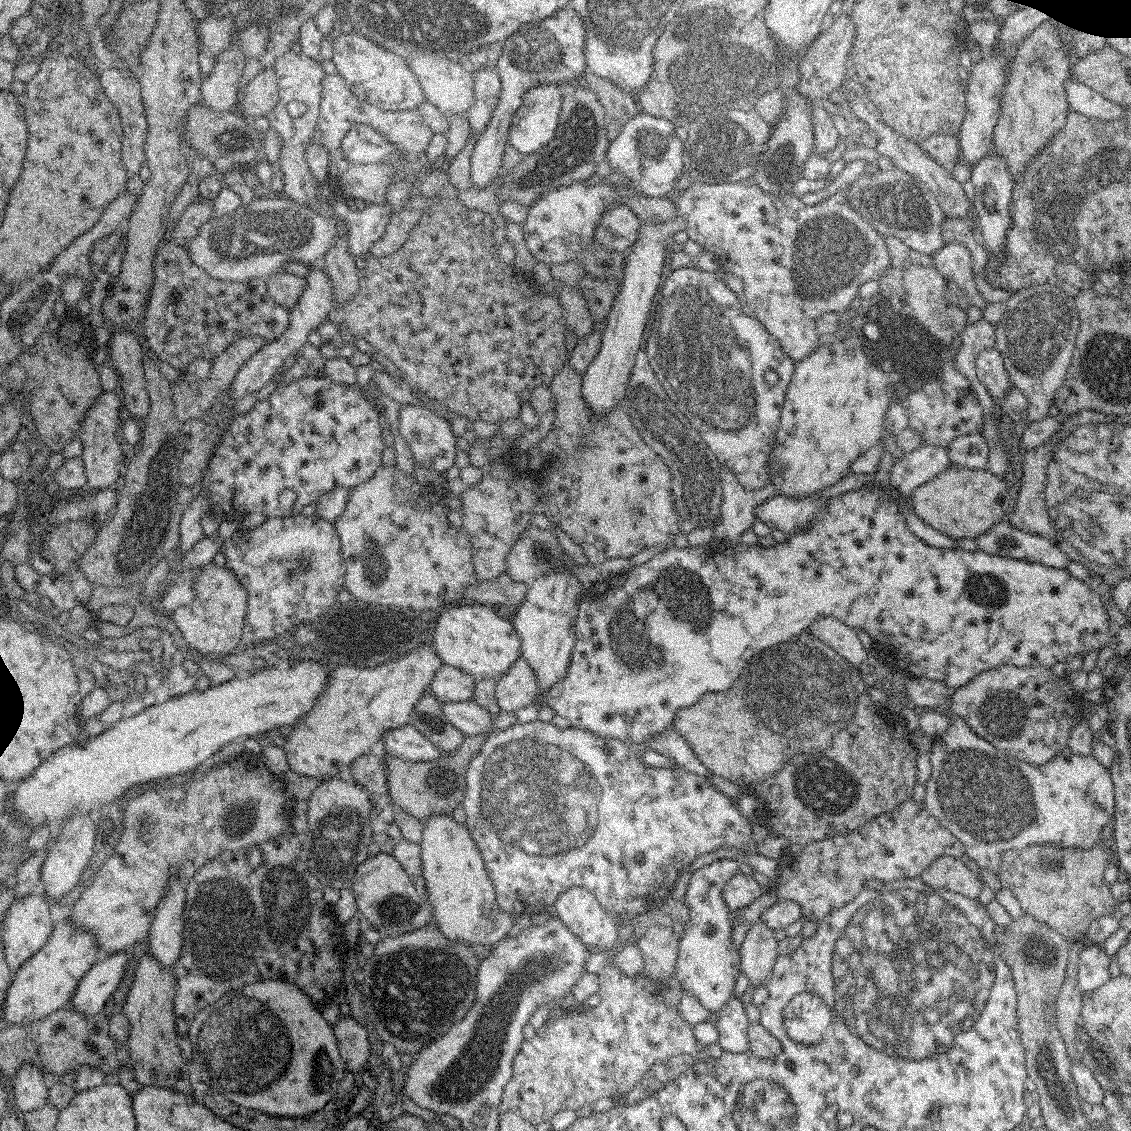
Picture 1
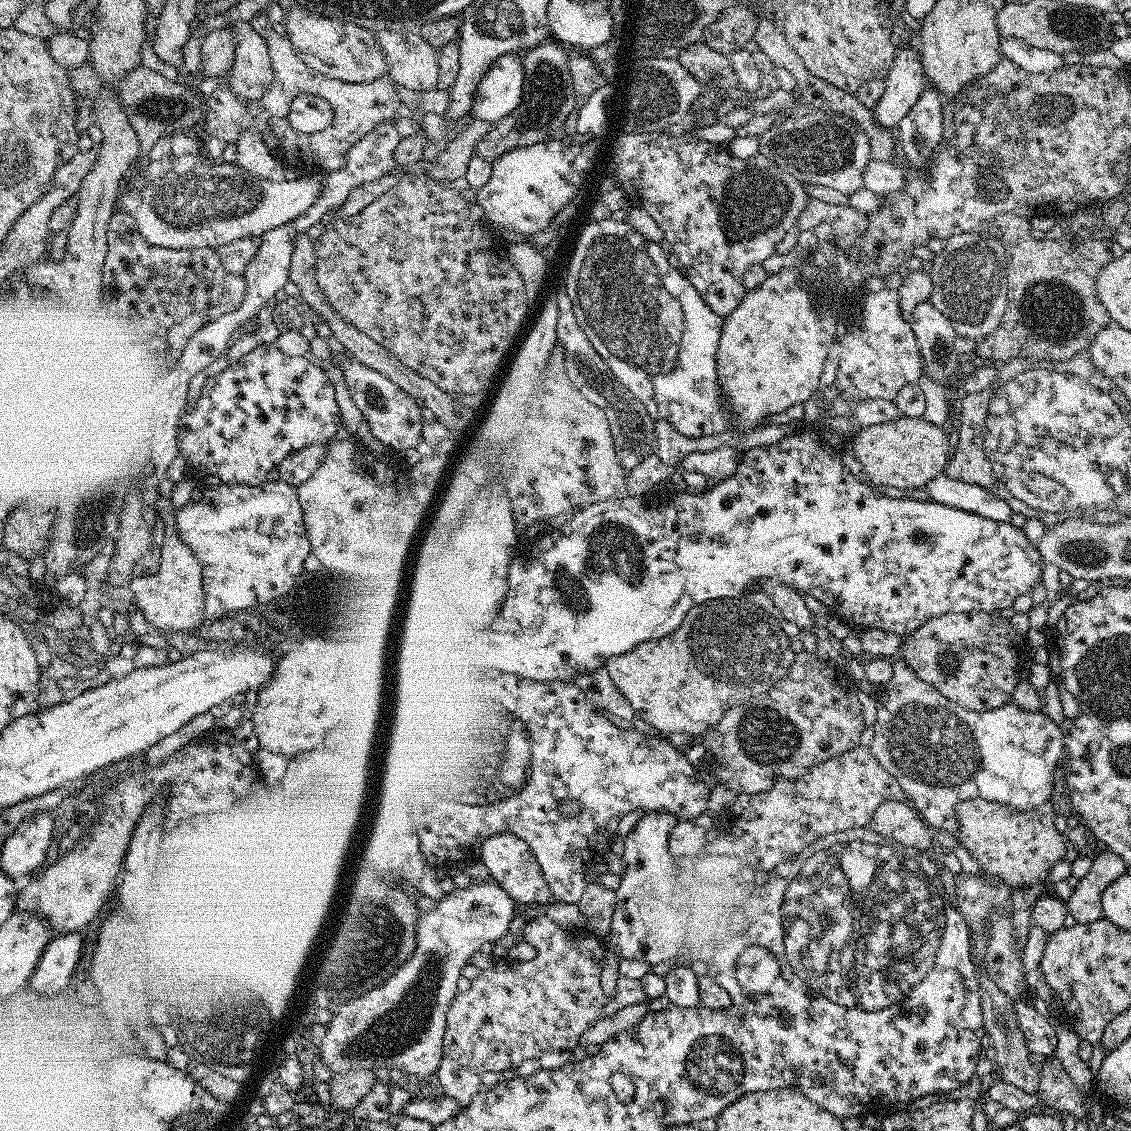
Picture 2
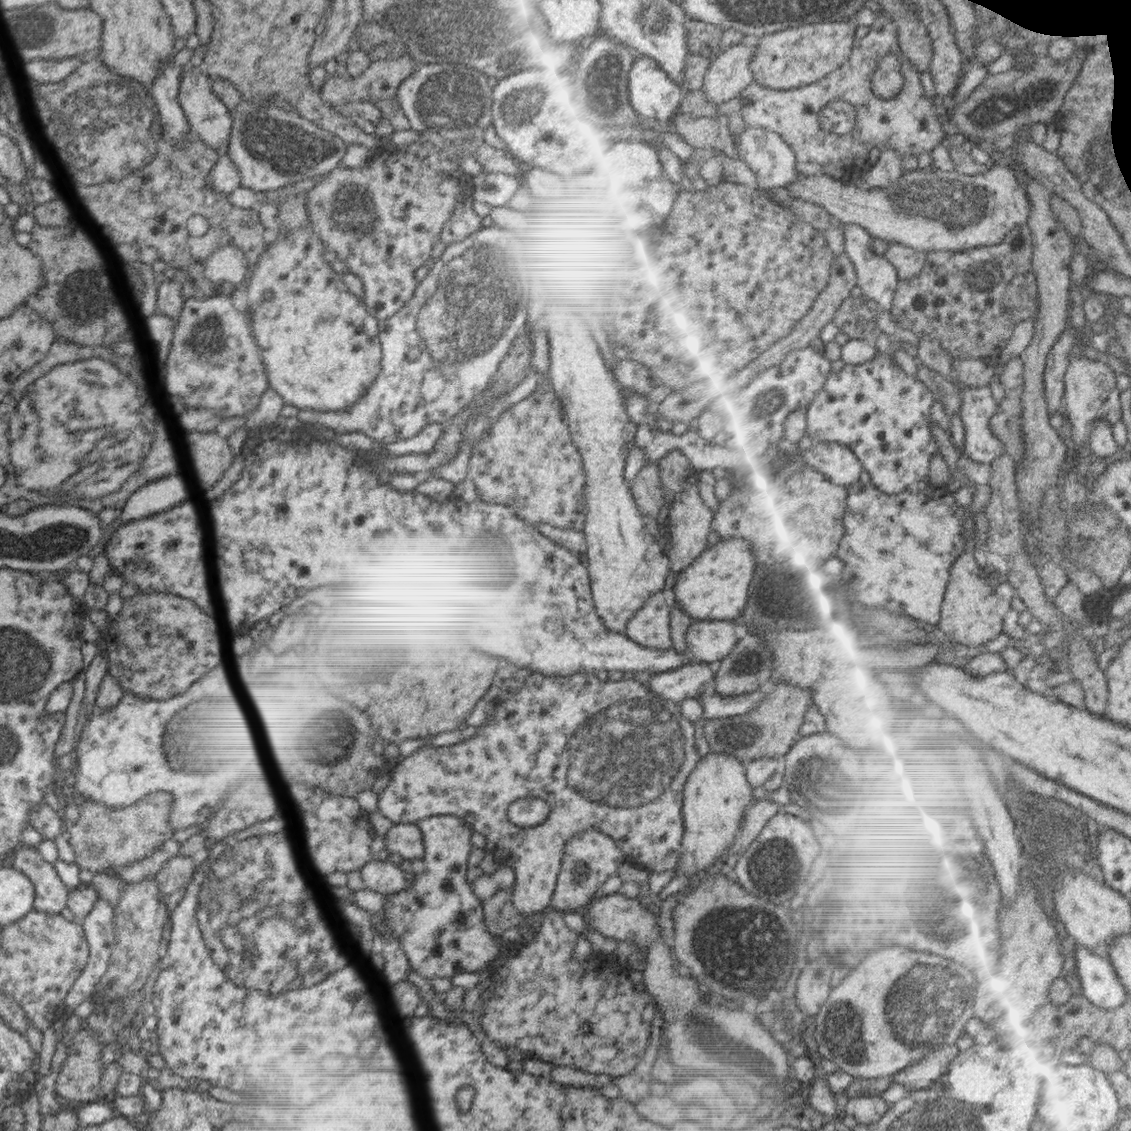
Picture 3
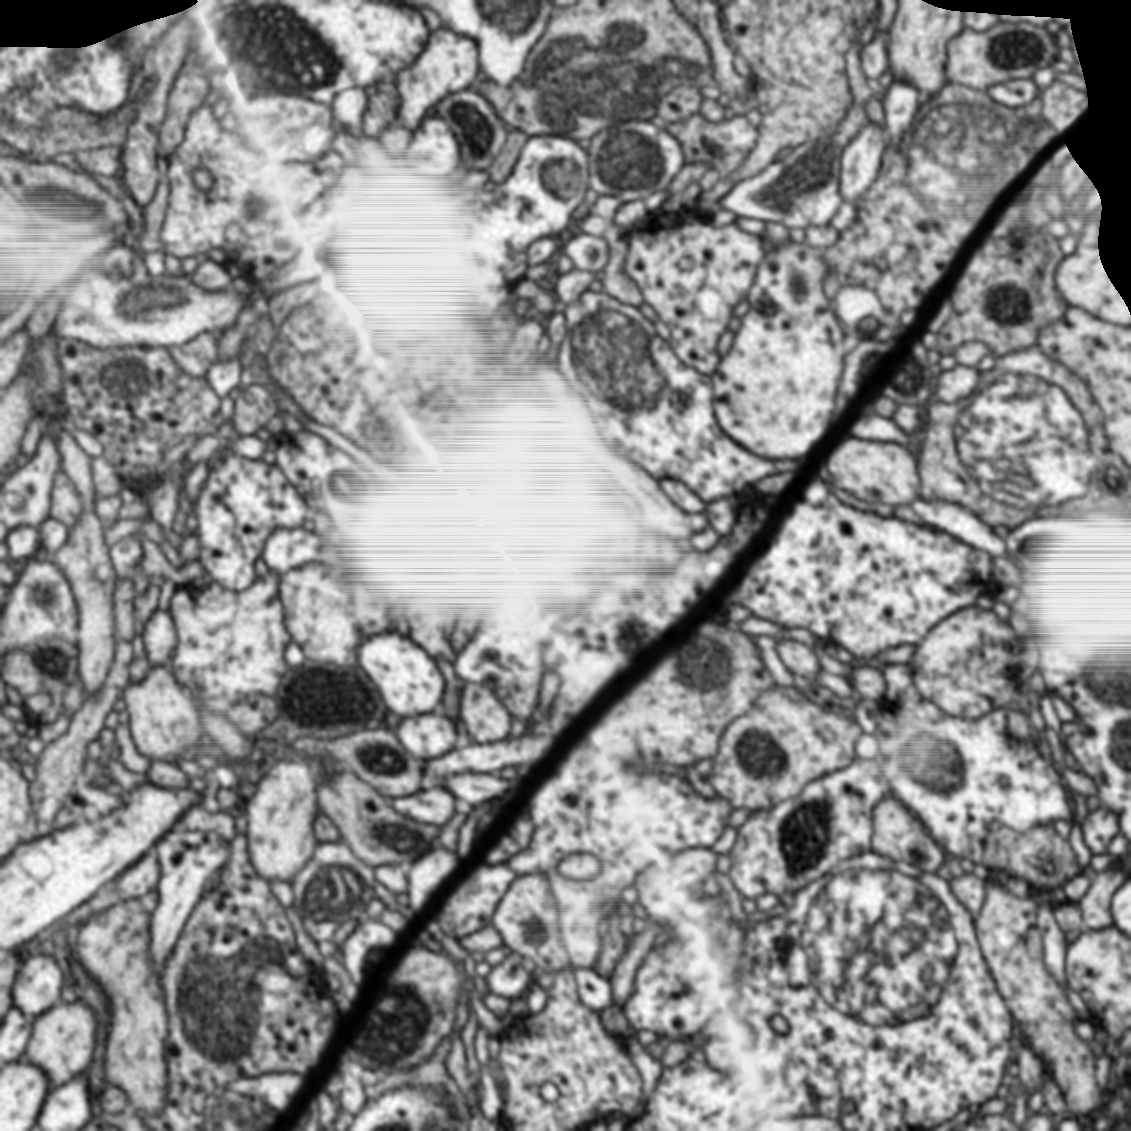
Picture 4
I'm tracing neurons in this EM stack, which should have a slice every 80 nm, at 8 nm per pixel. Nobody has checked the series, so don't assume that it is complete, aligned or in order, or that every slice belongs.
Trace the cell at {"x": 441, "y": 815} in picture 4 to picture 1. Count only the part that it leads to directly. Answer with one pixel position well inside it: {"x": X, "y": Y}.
{"x": 408, "y": 743}

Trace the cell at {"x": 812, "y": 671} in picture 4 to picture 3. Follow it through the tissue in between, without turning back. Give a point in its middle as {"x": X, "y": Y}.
{"x": 290, "y": 632}

